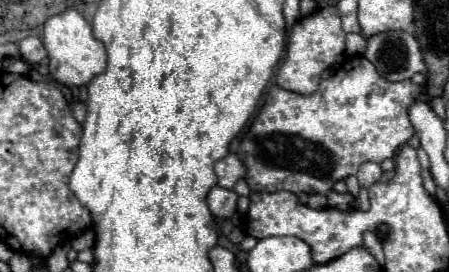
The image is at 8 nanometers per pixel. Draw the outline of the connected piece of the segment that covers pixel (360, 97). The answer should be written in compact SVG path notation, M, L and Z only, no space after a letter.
M352 56L344 66L330 78L322 80L314 94L296 94L274 84L268 90L268 98L260 114L250 126L250 140L242 140L238 156L246 166L246 182L252 192L280 192L288 190L294 194L328 194L332 186L348 176L356 174L362 162L380 164L386 158L394 158L396 150L406 144L414 126L408 118L408 108L422 94L422 86L412 80L384 82L376 68L364 56Z

